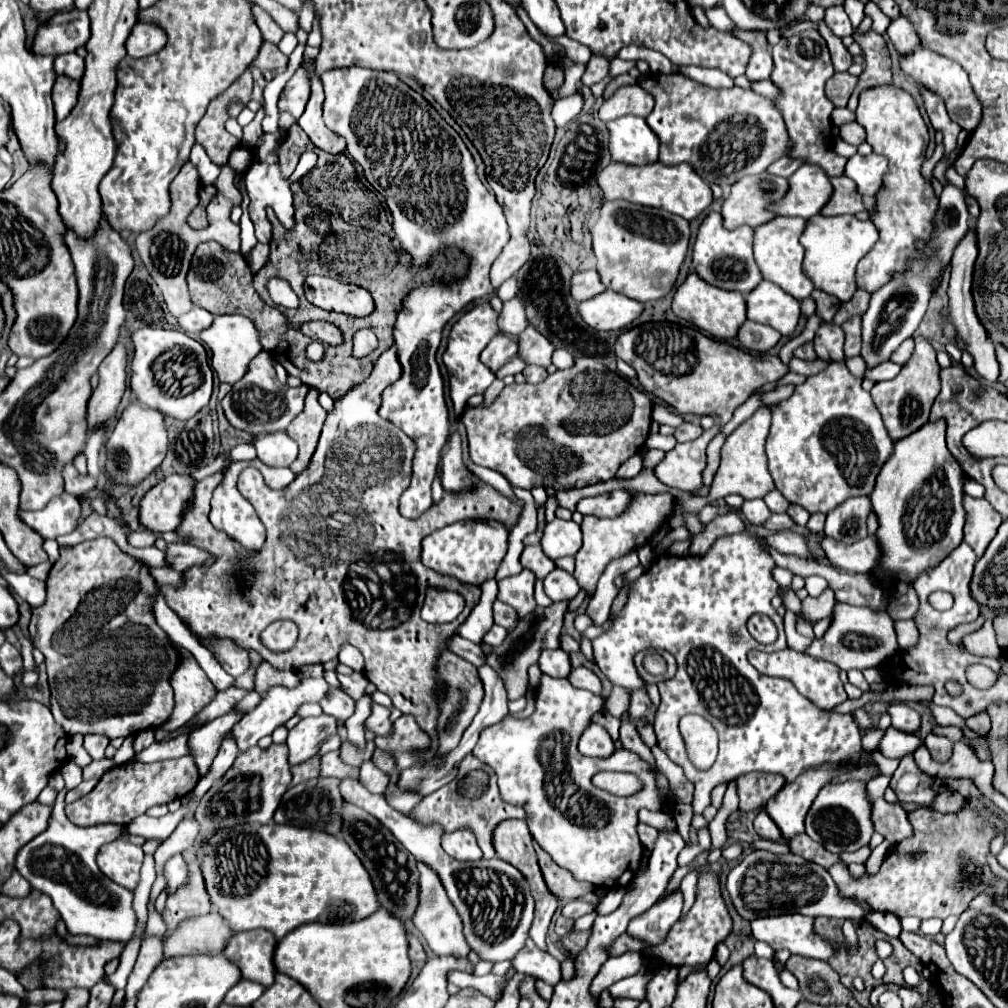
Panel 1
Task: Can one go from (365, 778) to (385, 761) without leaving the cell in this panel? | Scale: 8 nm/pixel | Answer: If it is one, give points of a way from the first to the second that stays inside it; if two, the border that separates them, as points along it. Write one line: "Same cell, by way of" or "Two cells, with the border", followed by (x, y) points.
Two cells, with the border (372, 761), (375, 762), (375, 765), (379, 769), (382, 769), (384, 772), (387, 772), (391, 776), (391, 786)

